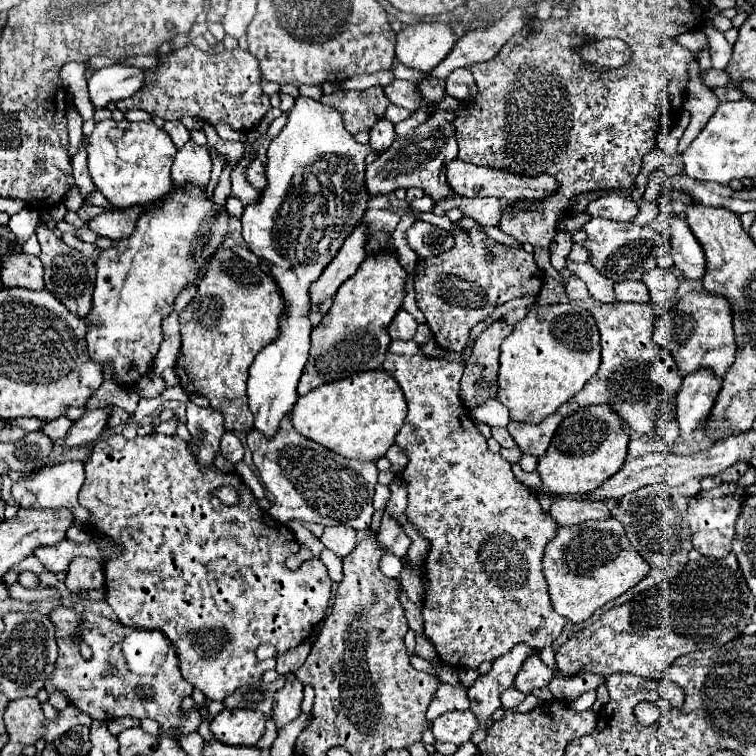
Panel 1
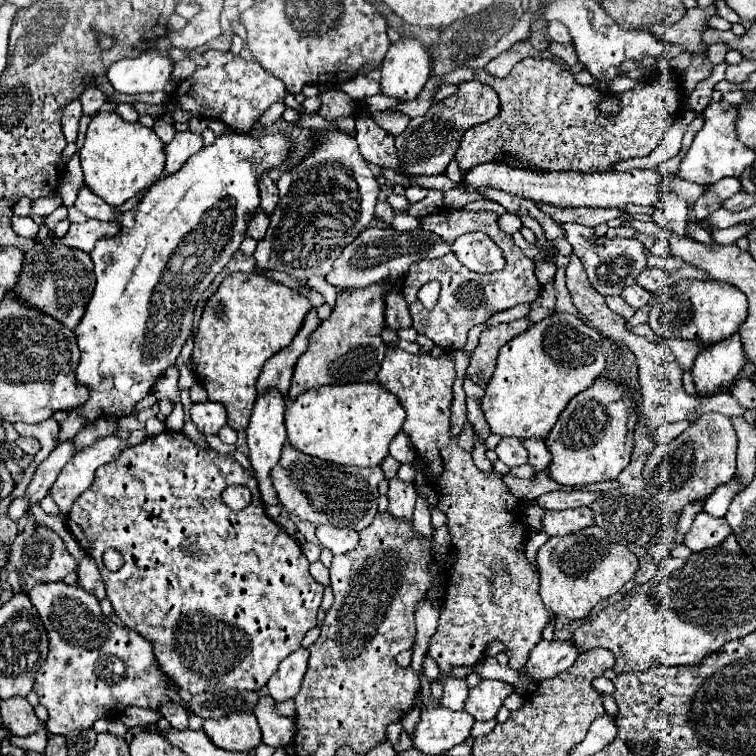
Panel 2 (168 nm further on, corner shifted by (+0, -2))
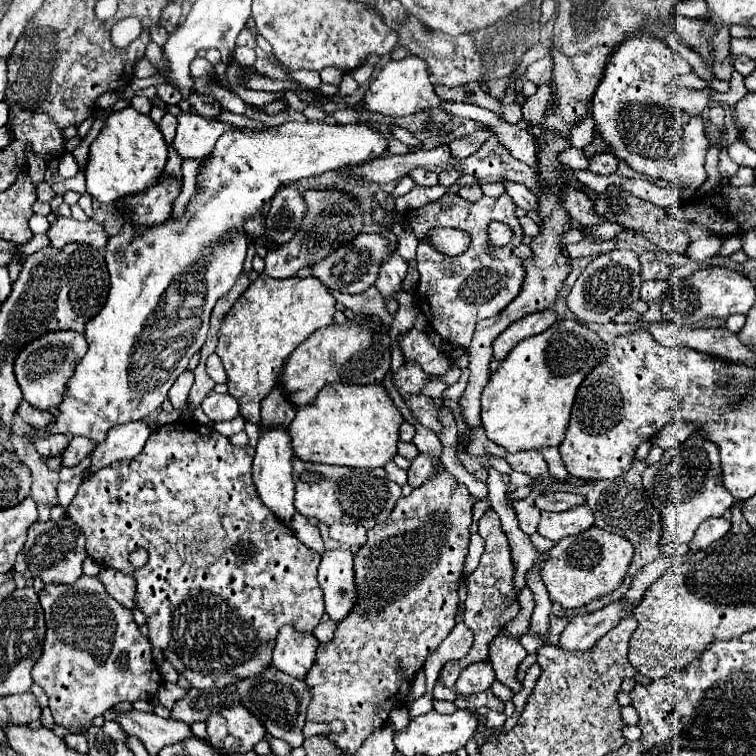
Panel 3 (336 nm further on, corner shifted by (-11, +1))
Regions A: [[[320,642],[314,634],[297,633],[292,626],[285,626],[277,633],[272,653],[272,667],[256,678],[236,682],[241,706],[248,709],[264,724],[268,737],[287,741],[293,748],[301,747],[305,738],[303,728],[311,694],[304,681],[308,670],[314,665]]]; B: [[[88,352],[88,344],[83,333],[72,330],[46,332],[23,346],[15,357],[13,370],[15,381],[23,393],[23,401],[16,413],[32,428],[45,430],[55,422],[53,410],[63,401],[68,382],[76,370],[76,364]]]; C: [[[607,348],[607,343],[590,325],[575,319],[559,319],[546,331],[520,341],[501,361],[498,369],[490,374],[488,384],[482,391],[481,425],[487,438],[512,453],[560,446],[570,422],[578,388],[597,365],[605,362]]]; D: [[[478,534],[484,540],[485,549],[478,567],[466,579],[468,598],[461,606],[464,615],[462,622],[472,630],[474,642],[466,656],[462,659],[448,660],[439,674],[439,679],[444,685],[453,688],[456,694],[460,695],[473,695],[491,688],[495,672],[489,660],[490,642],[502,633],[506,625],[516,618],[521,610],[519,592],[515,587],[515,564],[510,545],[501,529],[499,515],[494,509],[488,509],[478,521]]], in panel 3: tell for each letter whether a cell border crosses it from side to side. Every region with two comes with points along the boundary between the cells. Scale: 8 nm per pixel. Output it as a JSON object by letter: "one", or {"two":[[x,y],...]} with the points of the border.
{"A":{"two":[[272,667],[288,674],[303,680]]},"B":{"two":[[23,400],[37,408],[52,412]]},"C":"one","D":{"two":[[488,660],[484,659],[470,664],[457,677],[453,688]]}}

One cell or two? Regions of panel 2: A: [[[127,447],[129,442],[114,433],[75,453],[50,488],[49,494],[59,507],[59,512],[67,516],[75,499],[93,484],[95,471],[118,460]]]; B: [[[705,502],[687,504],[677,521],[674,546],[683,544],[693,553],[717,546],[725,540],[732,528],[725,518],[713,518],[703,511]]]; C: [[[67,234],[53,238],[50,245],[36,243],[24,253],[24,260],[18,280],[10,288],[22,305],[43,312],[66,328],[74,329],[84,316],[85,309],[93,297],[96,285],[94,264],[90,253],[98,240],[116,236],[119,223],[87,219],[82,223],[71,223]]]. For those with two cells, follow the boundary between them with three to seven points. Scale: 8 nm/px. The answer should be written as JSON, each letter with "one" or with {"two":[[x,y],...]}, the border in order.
{"A":"one","B":{"two":[[702,511],[693,518],[692,524],[683,538],[684,542]]},"C":{"two":[[52,244],[61,243],[89,253]]}}

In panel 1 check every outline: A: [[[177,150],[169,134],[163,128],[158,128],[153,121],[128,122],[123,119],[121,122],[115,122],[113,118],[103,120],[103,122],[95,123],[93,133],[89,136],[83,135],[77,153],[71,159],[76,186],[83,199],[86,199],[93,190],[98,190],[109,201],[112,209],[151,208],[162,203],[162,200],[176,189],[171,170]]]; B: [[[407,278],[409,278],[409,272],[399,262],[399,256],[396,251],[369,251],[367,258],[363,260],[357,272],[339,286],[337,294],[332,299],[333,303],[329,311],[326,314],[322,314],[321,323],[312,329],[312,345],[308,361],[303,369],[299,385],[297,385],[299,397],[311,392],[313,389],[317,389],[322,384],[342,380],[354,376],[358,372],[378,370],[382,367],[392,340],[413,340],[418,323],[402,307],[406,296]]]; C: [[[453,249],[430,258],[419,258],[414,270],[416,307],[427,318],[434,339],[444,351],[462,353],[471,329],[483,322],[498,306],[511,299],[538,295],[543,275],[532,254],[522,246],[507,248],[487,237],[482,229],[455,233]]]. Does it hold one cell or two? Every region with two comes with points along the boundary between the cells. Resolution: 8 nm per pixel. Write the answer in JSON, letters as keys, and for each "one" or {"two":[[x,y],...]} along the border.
{"A":{"two":[[86,137],[87,170],[96,189]]},"B":{"two":[[401,306],[387,326],[388,334],[392,339]]},"C":"one"}

